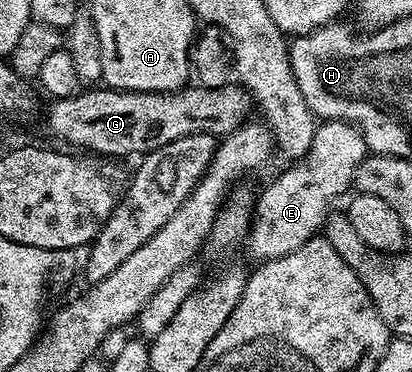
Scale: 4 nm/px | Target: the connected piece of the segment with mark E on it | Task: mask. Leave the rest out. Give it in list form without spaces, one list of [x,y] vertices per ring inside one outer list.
[[[325,120],[316,127],[312,145],[303,159],[294,161],[267,189],[258,193],[255,201],[255,214],[251,218],[251,230],[247,234],[245,249],[255,262],[272,260],[293,250],[297,250],[315,236],[324,231],[327,217],[336,207],[335,199],[346,188],[350,189],[355,183],[355,171],[361,166],[363,159],[368,156],[369,149],[365,138],[353,124],[344,120]]]

